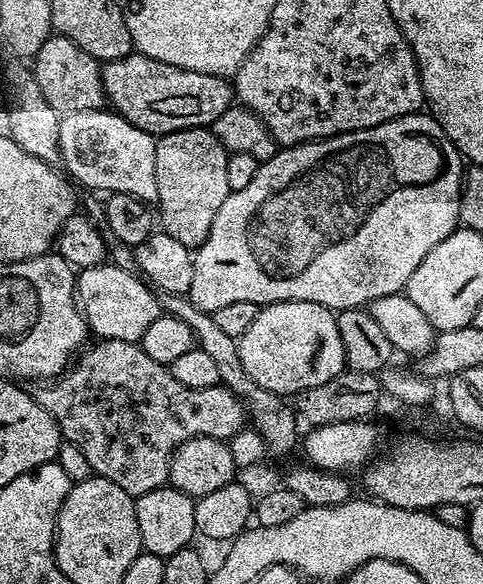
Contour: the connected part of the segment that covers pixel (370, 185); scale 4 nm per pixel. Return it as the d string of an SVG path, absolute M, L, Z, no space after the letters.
M427 112L406 114L400 118L394 118L388 122L371 126L367 130L351 130L348 134L334 134L331 138L321 138L317 142L302 142L299 146L276 149L275 154L268 162L259 163L257 176L253 176L252 182L246 188L232 190L231 195L225 200L225 204L221 204L221 209L217 211L217 216L213 216L213 228L209 228L209 236L194 251L195 271L193 272L193 284L191 285L191 293L189 295L191 302L198 310L203 310L206 314L214 314L217 308L225 308L225 304L238 304L241 300L249 300L261 308L270 306L273 302L316 302L322 306L328 306L332 312L338 312L352 308L363 308L381 296L400 293L406 287L409 276L413 276L413 272L417 272L417 264L421 264L421 260L425 260L425 256L429 256L429 252L433 252L433 248L437 248L437 244L441 244L441 240L445 240L445 236L449 236L460 225L459 203L463 197L464 177L465 159L463 155L460 154L458 148L453 144L453 140L449 140L449 136L441 128L439 121L431 117L430 113Z

